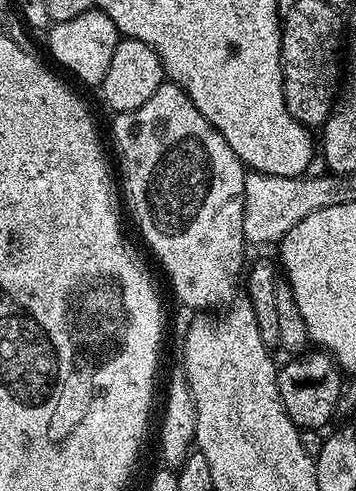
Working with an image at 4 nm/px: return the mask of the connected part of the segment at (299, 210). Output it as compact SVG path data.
M249 170L244 176L244 238L249 244L252 243L272 243L279 244L286 233L290 233L290 229L294 229L294 225L298 225L298 221L302 221L302 217L310 217L310 213L314 213L323 207L329 207L334 202L332 195L332 179L333 176L328 173L324 175L316 175L313 179L309 177L278 177L277 175L263 175L260 171Z

